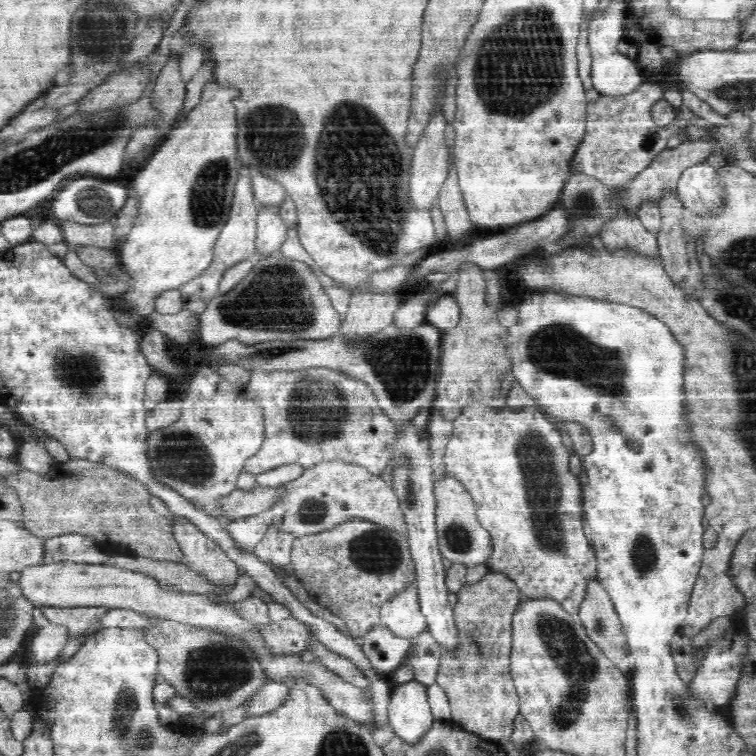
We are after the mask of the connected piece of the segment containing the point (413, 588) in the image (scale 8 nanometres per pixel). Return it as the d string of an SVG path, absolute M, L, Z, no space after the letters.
M410 581L394 591L380 610L381 622L398 636L414 638L428 628L421 612L418 582Z

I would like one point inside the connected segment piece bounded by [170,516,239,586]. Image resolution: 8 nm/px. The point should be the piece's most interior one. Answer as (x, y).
(204, 557)

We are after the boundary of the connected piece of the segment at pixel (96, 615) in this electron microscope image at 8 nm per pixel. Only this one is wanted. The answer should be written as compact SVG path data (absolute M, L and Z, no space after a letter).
M53 607L42 611L52 623L64 623L70 627L72 636L80 636L84 632L96 632L98 620L106 613L103 607Z

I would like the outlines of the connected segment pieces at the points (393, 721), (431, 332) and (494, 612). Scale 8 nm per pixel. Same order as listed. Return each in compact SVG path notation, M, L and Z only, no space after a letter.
M408 682L400 690L391 691L387 709L390 730L410 746L418 746L437 721L430 706L427 687L417 682Z
M392 322L380 330L351 337L340 329L326 338L299 338L253 345L231 338L207 348L207 354L223 365L239 365L247 371L252 367L264 367L269 371L324 367L344 373L365 382L376 393L383 413L395 423L400 422L400 418L414 419L422 408L431 409L435 403L443 333L444 330L434 323L422 322L404 327Z
M489 569L479 582L462 587L462 590L457 592L458 602L454 605L454 613L456 613L456 621L458 621L460 637L462 637L462 650L460 650L460 656L456 656L456 658L444 652L437 674L437 685L442 688L451 706L452 723L458 728L498 746L511 742L516 718L518 718L518 714L521 714L520 699L510 670L511 612L520 600L520 596L522 596L522 592L514 579L511 579L506 572L497 572L492 569Z

